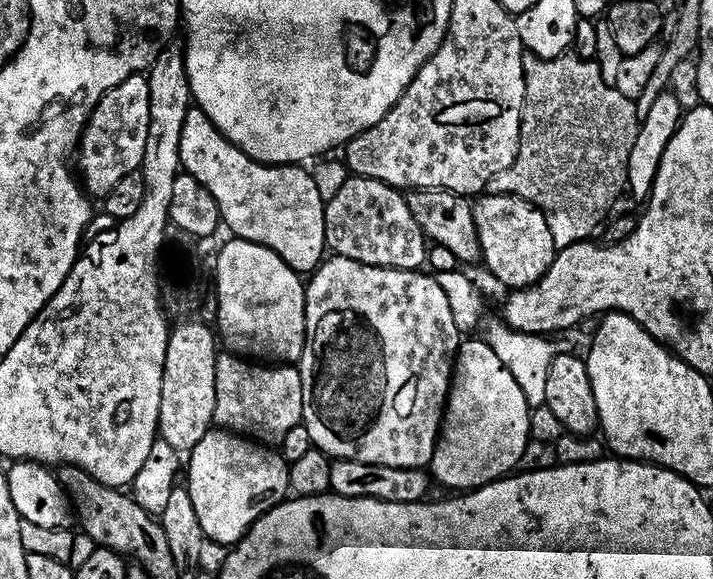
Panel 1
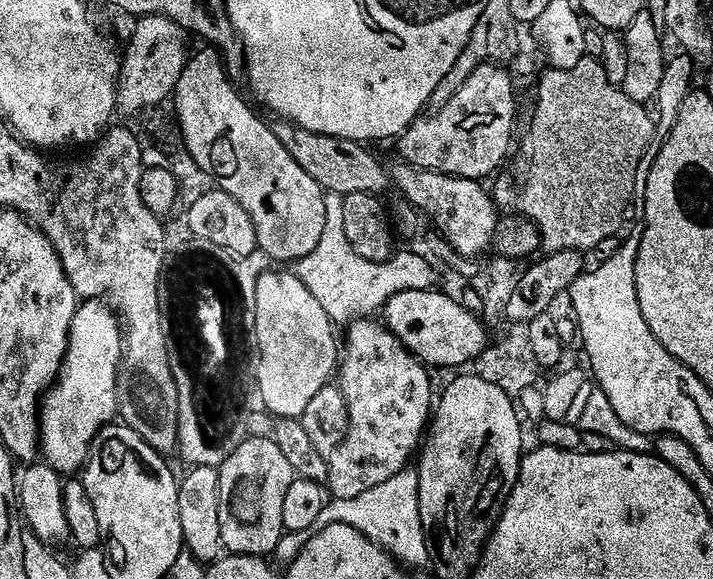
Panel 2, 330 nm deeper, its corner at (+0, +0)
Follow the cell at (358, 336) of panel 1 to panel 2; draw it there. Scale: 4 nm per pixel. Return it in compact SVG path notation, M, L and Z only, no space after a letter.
M365 318L347 325L346 332L348 332L348 341L345 344L343 341L342 344L342 363L338 368L338 386L346 398L346 406L348 407L348 433L342 442L342 446L338 446L338 450L334 450L334 454L327 457L328 478L326 487L337 500L358 498L358 494L366 494L366 490L374 490L374 486L382 486L382 482L390 482L390 478L394 478L399 472L405 471L411 465L408 464L411 460L413 463L414 457L425 439L426 429L429 427L430 417L434 412L434 392L432 396L432 380L428 377L430 375L429 369L413 352L408 352L406 346L402 346L400 339L389 330L387 324L376 318Z

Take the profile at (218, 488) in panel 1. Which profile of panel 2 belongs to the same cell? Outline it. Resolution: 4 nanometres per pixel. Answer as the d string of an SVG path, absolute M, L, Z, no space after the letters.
M254 437L246 440L219 467L220 517L222 518L222 542L229 553L258 557L271 557L279 540L283 538L282 505L296 472L286 462L275 439Z

